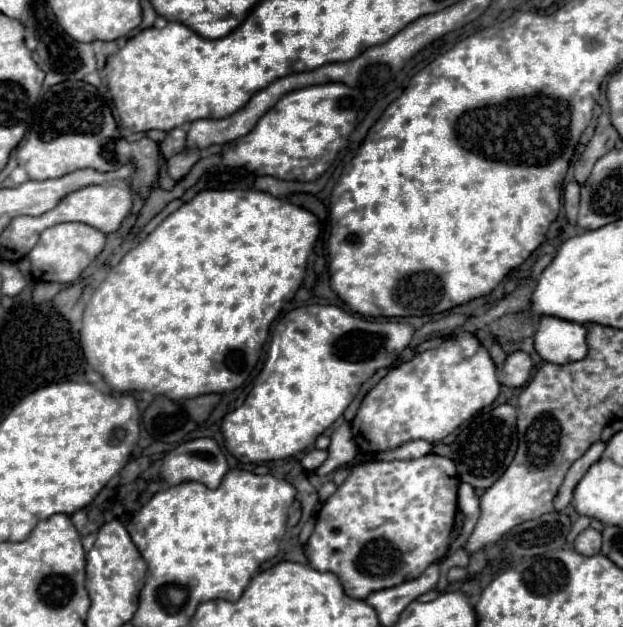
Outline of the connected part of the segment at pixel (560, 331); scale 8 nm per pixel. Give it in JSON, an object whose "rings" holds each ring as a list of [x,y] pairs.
{"rings":[[[542,316],[534,334],[534,348],[542,360],[568,364],[586,356],[586,326],[556,316]]]}

